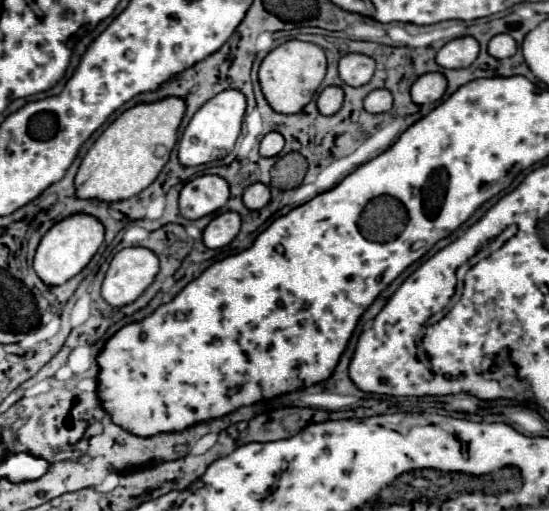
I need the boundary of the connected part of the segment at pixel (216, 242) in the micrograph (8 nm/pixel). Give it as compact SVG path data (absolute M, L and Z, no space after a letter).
M226 211L214 217L204 229L204 245L208 249L226 247L240 231L240 215L234 211Z

